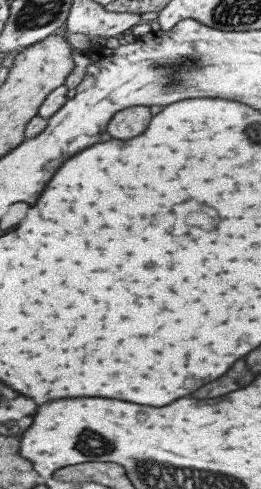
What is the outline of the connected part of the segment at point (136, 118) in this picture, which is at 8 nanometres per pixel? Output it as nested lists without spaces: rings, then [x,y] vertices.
[[[128,107],[124,111],[118,111],[108,121],[108,133],[114,139],[130,139],[140,135],[150,121],[148,107]]]

